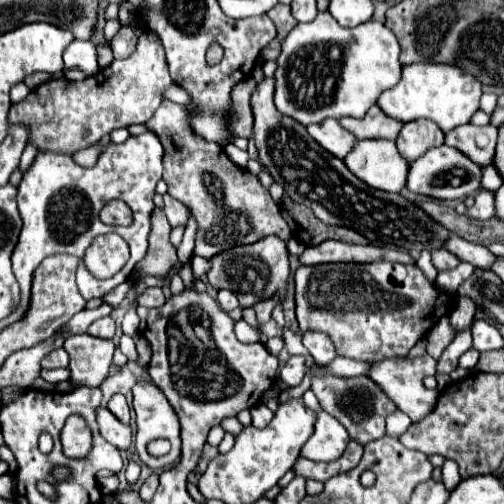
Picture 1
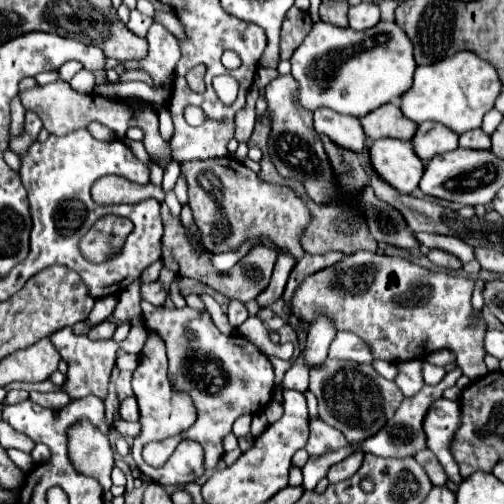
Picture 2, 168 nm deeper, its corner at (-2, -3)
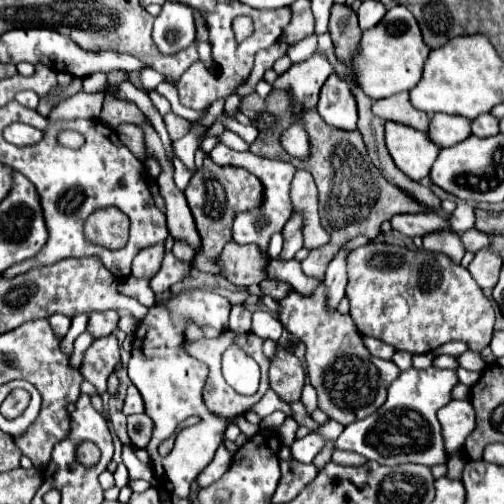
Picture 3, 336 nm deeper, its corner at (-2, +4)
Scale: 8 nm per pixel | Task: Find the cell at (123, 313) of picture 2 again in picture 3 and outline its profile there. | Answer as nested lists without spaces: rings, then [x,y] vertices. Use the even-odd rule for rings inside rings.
[[[162,243],[142,249],[142,253],[138,253],[134,257],[134,265],[132,265],[134,277],[150,279],[154,273],[158,273],[162,259],[164,259],[164,245]]]

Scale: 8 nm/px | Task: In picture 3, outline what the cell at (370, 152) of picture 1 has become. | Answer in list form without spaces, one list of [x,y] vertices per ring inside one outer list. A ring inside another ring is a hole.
[[[386,123],[386,147],[394,157],[396,167],[412,181],[428,177],[440,147],[430,143],[426,133],[418,133],[408,125]]]

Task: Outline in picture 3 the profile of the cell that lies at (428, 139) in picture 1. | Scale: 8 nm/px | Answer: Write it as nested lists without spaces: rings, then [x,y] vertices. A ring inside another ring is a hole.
[[[438,113],[430,119],[428,137],[438,147],[452,147],[454,143],[464,141],[470,135],[470,121],[458,115]]]

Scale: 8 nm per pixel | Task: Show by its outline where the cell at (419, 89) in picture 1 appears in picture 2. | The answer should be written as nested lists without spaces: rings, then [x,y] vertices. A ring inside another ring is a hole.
[[[464,50],[430,66],[418,66],[414,74],[414,84],[402,96],[400,108],[404,116],[414,120],[416,124],[434,120],[434,122],[442,122],[456,134],[462,134],[480,128],[484,114],[494,108],[500,90],[502,90],[502,82],[498,80],[496,68],[488,64],[488,60],[476,56],[474,52]]]

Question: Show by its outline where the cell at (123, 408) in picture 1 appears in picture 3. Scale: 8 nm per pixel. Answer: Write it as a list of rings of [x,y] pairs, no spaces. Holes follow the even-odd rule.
[[[134,385],[128,387],[128,395],[126,395],[126,401],[124,401],[124,415],[132,415],[132,413],[142,413],[144,411],[144,401],[142,401],[142,395],[138,393],[138,389]]]

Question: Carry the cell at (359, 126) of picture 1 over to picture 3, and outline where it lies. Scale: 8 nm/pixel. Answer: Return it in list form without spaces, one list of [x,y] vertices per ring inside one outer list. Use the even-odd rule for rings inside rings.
[[[398,93],[394,97],[386,97],[382,101],[376,101],[372,107],[374,115],[384,119],[384,121],[394,121],[394,123],[402,123],[408,127],[414,127],[418,131],[426,131],[428,129],[428,115],[414,109],[410,105],[408,93]]]

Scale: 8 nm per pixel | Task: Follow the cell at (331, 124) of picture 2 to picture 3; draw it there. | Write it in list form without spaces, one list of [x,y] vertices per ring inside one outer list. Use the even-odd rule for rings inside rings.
[[[330,75],[320,91],[318,113],[328,125],[344,131],[354,131],[358,121],[358,111],[356,111],[356,99],[350,91],[350,85]]]

